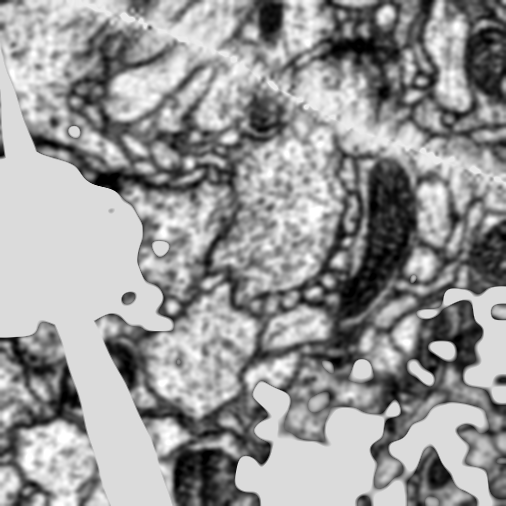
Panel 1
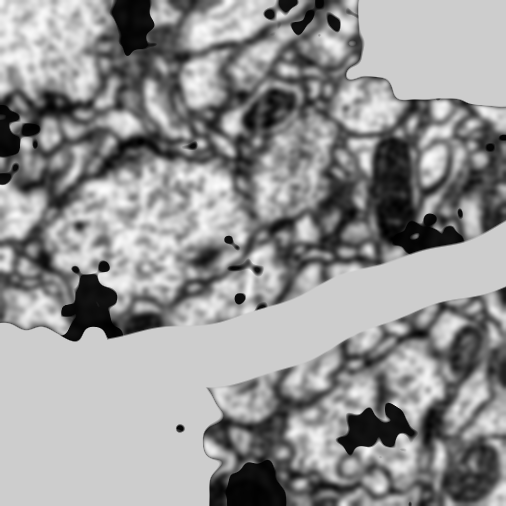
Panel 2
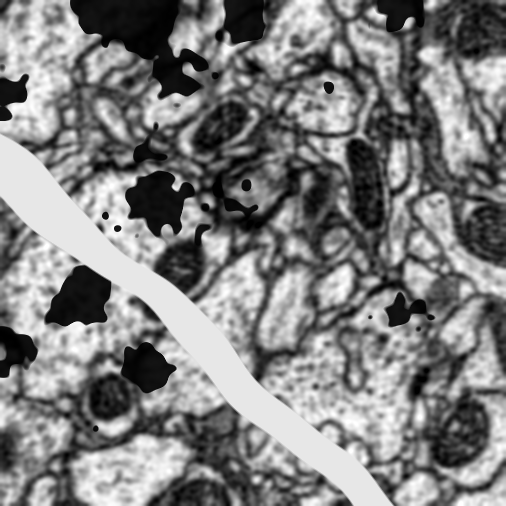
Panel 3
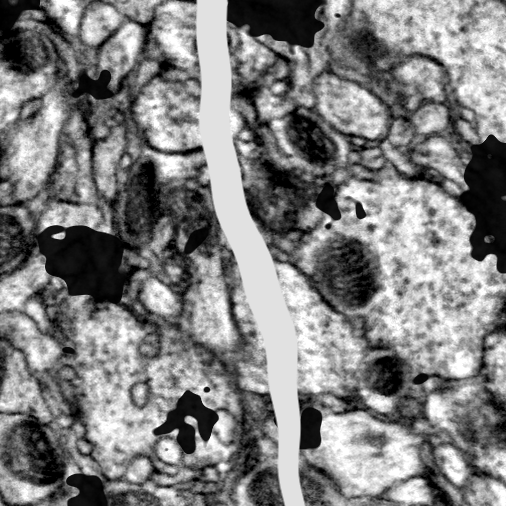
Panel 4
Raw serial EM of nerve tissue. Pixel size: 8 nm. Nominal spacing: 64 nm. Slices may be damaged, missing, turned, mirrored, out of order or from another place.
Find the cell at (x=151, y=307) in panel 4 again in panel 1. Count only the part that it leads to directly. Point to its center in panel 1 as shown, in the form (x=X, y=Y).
(x=306, y=324)

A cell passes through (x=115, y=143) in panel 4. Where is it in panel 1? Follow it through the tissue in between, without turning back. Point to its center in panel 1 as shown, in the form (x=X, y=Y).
(x=435, y=220)

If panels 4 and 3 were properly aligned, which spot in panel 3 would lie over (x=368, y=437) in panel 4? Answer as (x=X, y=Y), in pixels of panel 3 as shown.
(x=129, y=461)

